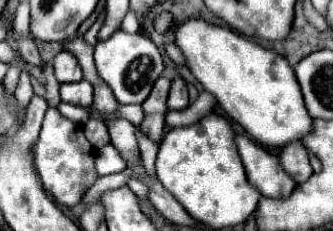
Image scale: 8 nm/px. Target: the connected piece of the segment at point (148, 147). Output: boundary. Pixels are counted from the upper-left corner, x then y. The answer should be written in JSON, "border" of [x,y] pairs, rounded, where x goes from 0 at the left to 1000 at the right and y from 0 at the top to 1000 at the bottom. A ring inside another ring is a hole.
{"border":[[[408,545],[408,597],[414,597],[414,632],[420,632],[420,658],[426,658],[426,684],[432,684],[432,719],[438,719],[438,736],[462,762],[462,701],[468,701],[474,623],[450,615],[450,597],[438,597],[438,589],[420,571],[420,545]]]}

